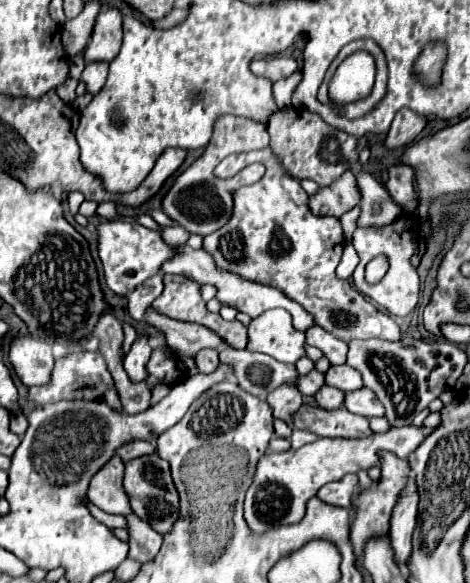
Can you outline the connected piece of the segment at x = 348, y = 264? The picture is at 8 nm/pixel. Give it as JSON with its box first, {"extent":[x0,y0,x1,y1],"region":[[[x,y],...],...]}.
{"extent":[335,244,359,280],"region":[[[347,244],[345,250],[343,250],[343,258],[341,258],[341,262],[339,262],[337,270],[335,270],[337,278],[339,280],[349,280],[351,274],[353,274],[353,270],[355,270],[355,266],[357,266],[357,262],[359,262],[359,258],[357,258],[355,248],[351,244]]]}

